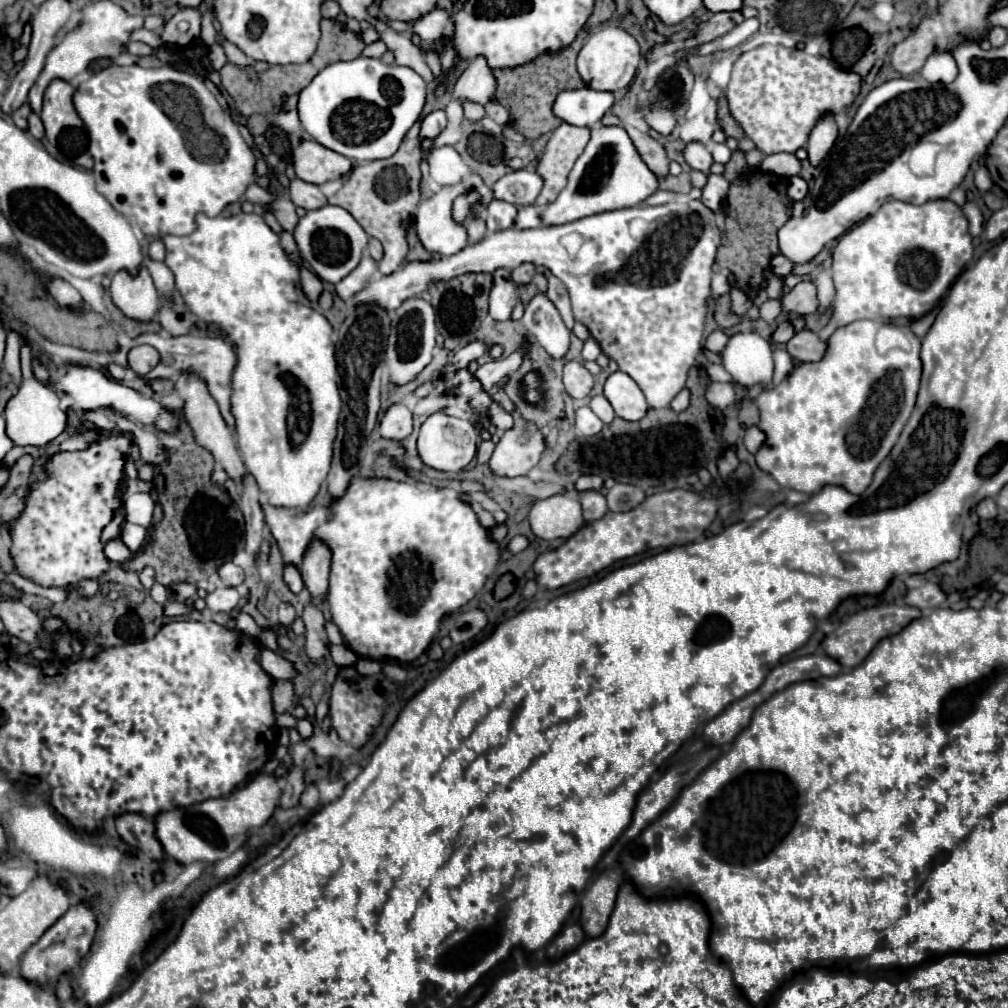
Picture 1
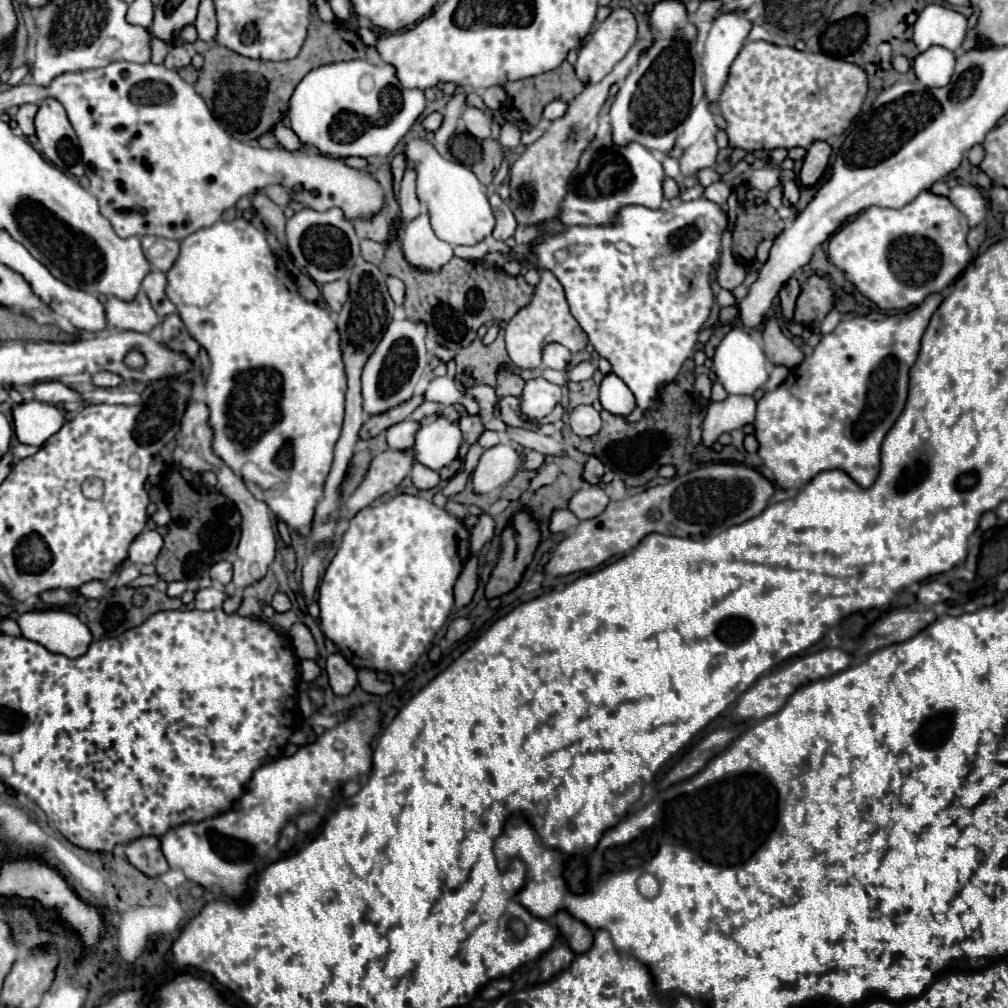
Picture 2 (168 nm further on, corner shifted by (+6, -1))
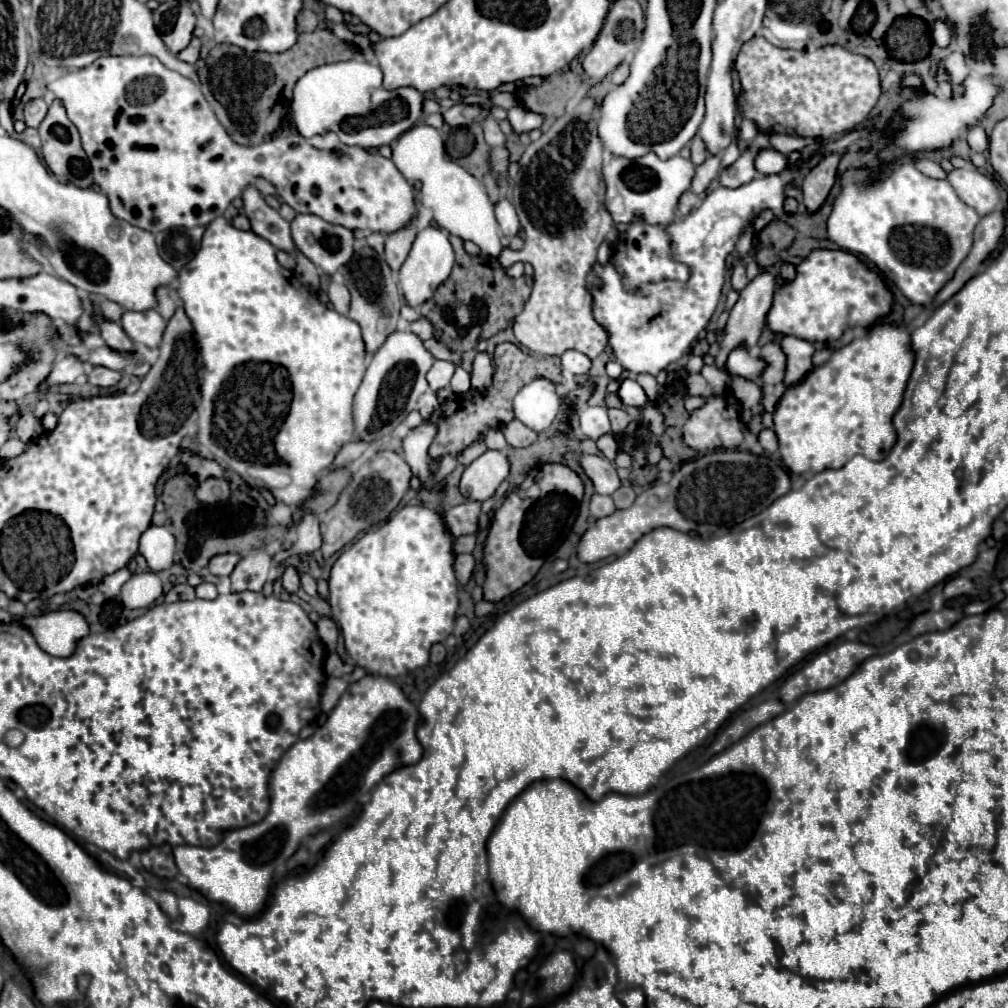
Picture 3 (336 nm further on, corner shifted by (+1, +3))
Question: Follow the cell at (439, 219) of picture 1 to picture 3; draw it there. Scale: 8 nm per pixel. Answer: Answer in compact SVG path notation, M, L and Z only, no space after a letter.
M428 226L428 228L420 230L406 262L400 268L400 286L402 286L404 300L408 300L408 304L412 308L426 302L432 296L432 292L448 278L452 264L454 264L454 250L448 240L448 232L444 232L438 226Z

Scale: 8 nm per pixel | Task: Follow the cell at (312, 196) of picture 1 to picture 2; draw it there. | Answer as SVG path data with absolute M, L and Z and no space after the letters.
M267 186L263 192L267 194L267 198L271 198L279 206L287 206L289 204L289 194L285 192L283 186Z

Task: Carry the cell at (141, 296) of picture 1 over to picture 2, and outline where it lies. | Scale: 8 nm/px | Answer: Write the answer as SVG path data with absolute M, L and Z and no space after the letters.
M139 292L133 302L111 298L105 304L105 316L107 324L117 330L133 330L143 334L149 334L161 322L145 292Z

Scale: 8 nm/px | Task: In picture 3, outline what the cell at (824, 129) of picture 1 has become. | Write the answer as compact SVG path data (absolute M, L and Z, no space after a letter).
M838 154L824 156L802 180L802 192L804 192L804 204L808 212L816 212L822 202L826 200L828 192L834 186L836 180L836 168L838 168Z

